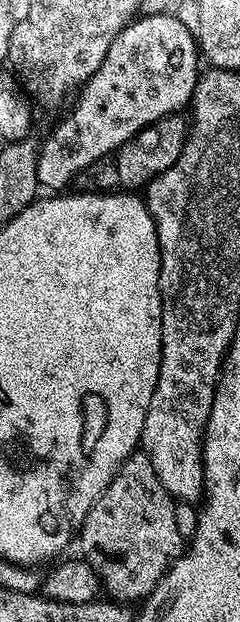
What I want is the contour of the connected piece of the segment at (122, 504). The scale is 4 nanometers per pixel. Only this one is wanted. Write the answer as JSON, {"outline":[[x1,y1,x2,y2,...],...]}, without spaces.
{"outline":[[142,449,133,451,114,481,94,501,78,532,78,543,92,547,86,561,96,570,103,594,109,600,132,605,135,599,147,599,168,570,168,564,182,554,186,540,178,533,175,508,172,494,158,481,150,457]]}

